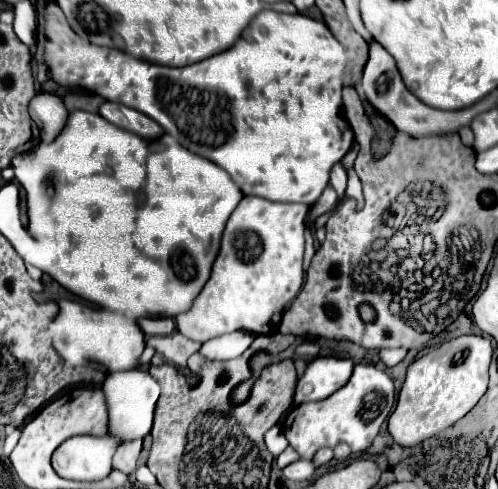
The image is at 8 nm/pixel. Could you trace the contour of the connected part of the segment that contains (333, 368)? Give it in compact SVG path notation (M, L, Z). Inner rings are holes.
M317 357L313 359L295 389L295 405L307 401L321 401L333 395L339 387L347 385L353 375L353 359Z

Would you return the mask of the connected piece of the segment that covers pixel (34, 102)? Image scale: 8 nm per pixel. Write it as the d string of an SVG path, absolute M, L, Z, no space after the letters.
M43 91L31 99L29 115L41 127L41 139L49 143L61 133L69 113L65 101L59 95Z

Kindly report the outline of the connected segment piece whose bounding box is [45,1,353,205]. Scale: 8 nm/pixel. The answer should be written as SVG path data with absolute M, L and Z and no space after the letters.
M49 1L45 7L45 33L47 33L47 45L45 45L45 61L49 65L49 71L53 75L55 81L59 81L61 85L77 85L83 87L91 93L97 93L101 97L105 97L107 101L117 101L123 103L135 111L141 111L145 115L149 115L151 119L155 119L165 133L169 133L171 137L175 137L185 149L217 163L219 167L223 167L233 181L241 187L241 191L245 195L259 195L271 201L295 201L295 203L307 203L313 205L321 191L327 187L329 183L329 171L331 167L343 159L343 155L349 151L351 143L353 143L353 131L349 127L349 123L341 117L341 89L343 89L343 71L347 65L347 57L345 57L345 49L343 45L329 33L329 27L321 21L315 21L303 13L297 15L287 15L287 13L277 13L277 11L263 11L259 13L259 17L255 17L255 21L251 21L251 25L241 33L239 41L223 51L217 53L215 57L209 57L207 61L199 61L195 65L187 65L187 67L163 67L163 65L153 65L153 63L145 63L139 61L135 57L131 57L125 51L119 49L103 49L97 45L91 45L89 41L83 41L79 35L71 33L71 27L67 25L67 19L63 17L63 11L57 7L55 1Z

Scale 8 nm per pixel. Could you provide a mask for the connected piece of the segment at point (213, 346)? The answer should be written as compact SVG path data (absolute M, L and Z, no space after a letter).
M237 331L231 335L223 335L217 339L211 339L201 345L201 355L207 359L235 359L239 357L251 343L255 335L247 331Z

